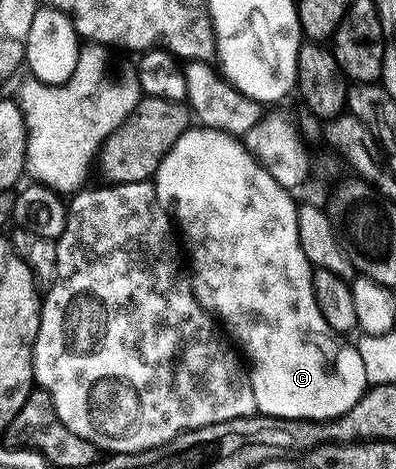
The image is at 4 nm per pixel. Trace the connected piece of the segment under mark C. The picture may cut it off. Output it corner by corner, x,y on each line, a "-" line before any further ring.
203,127
190,128
178,137
178,143
166,151
154,184
158,203
162,203
182,238
198,303
213,318
224,320
223,328
246,354
256,413
325,422
335,421
350,411
369,388
366,367
355,344
335,333
322,319
322,311
318,311
312,286
314,267
306,259
306,251
302,251
298,239
298,201
292,198
295,196
258,163
241,138

